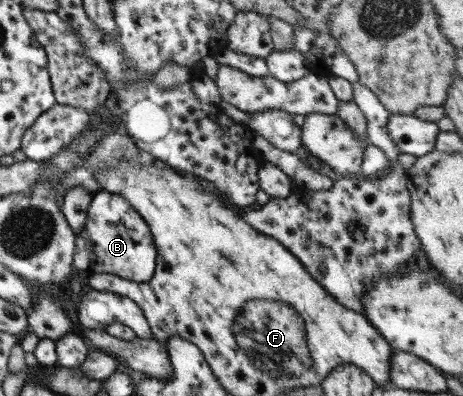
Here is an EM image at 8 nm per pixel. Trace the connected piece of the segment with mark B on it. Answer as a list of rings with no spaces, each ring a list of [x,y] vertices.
[[[104,190],[92,194],[83,226],[74,236],[71,265],[86,278],[104,273],[140,283],[154,273],[156,250],[147,223],[119,195]]]

